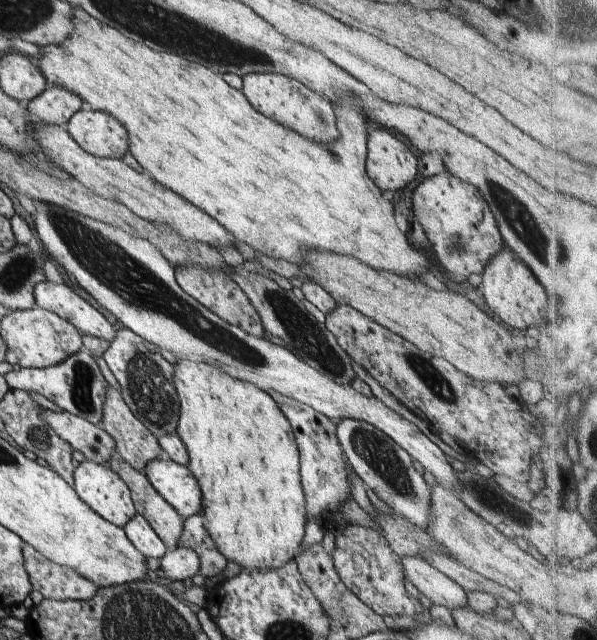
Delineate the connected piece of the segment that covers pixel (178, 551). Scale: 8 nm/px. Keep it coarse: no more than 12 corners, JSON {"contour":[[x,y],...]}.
{"contour":[[178,546],[161,559],[167,581],[193,578],[200,558]]}

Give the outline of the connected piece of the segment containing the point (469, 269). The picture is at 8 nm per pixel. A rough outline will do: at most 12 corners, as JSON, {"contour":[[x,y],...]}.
{"contour":[[443,172],[412,198],[450,280],[505,248],[472,184]]}

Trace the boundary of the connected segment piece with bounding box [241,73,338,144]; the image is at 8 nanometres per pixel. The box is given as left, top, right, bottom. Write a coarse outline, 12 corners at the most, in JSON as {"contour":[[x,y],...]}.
{"contour":[[277,73],[246,75],[241,92],[266,118],[326,144],[333,103]]}

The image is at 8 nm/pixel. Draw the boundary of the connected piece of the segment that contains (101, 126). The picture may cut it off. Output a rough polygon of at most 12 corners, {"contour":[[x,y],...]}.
{"contour":[[85,107],[65,127],[82,151],[122,159],[126,126]]}

